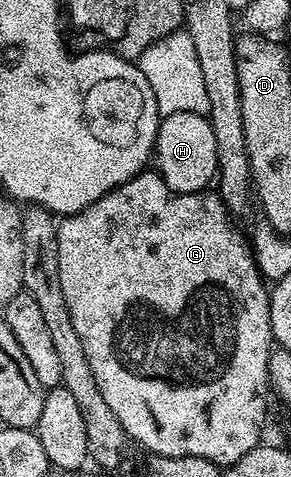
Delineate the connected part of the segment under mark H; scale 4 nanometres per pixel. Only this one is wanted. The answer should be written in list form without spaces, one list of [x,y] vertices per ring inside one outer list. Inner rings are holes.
[[[177,111],[161,118],[155,139],[154,159],[159,175],[173,192],[199,194],[219,170],[216,137],[207,116]]]

